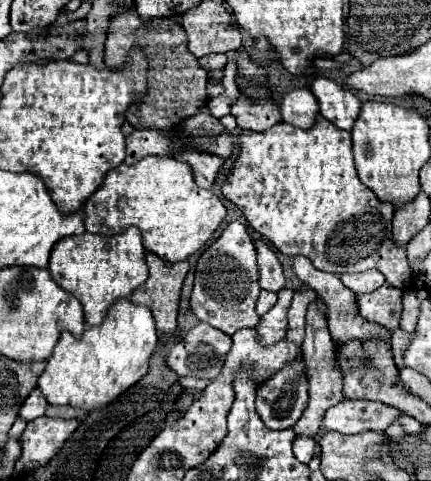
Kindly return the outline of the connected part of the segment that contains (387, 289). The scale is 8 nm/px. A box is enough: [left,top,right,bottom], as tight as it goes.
[356,284,402,330]

